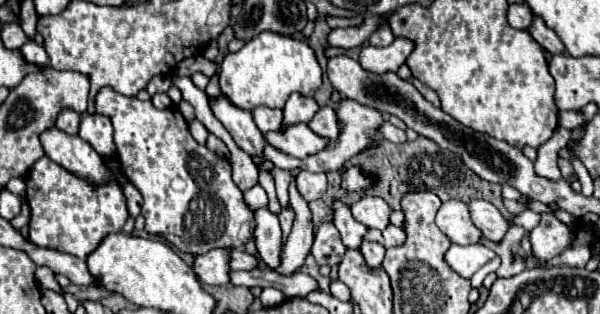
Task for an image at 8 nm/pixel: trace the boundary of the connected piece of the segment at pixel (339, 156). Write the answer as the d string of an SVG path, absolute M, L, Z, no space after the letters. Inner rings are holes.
M343 99L343 101L339 103L337 117L339 117L339 123L341 123L341 133L339 133L337 141L335 141L331 147L323 149L321 153L311 155L311 157L305 157L305 159L295 159L295 157L285 155L283 151L275 149L273 145L265 143L265 149L263 149L265 159L267 159L267 161L271 161L271 163L273 163L275 167L279 167L279 169L297 169L297 167L299 167L299 169L307 169L307 171L323 171L323 173L341 169L341 167L345 165L345 161L347 161L347 159L351 159L351 157L353 157L353 155L357 155L361 149L365 149L365 147L369 145L369 141L371 141L371 139L377 139L377 137L379 137L377 129L379 129L379 125L383 123L383 115L381 115L377 109L365 107L365 105L357 103L357 101Z

